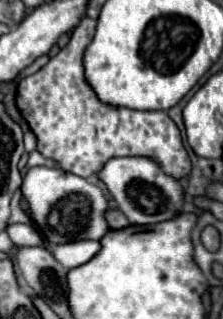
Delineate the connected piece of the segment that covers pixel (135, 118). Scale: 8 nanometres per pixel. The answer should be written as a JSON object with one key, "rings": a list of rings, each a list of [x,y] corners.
{"rings":[[[87,17],[81,19],[81,25],[71,35],[71,41],[55,57],[51,57],[43,69],[39,69],[35,75],[21,79],[17,87],[17,107],[37,137],[37,151],[57,161],[59,169],[79,177],[95,175],[113,157],[147,157],[153,159],[163,169],[165,175],[173,179],[187,177],[191,173],[191,161],[183,147],[177,125],[165,111],[133,111],[133,109],[105,105],[95,97],[91,87],[85,83],[83,51],[91,41],[93,31],[95,31],[95,21]]]}

